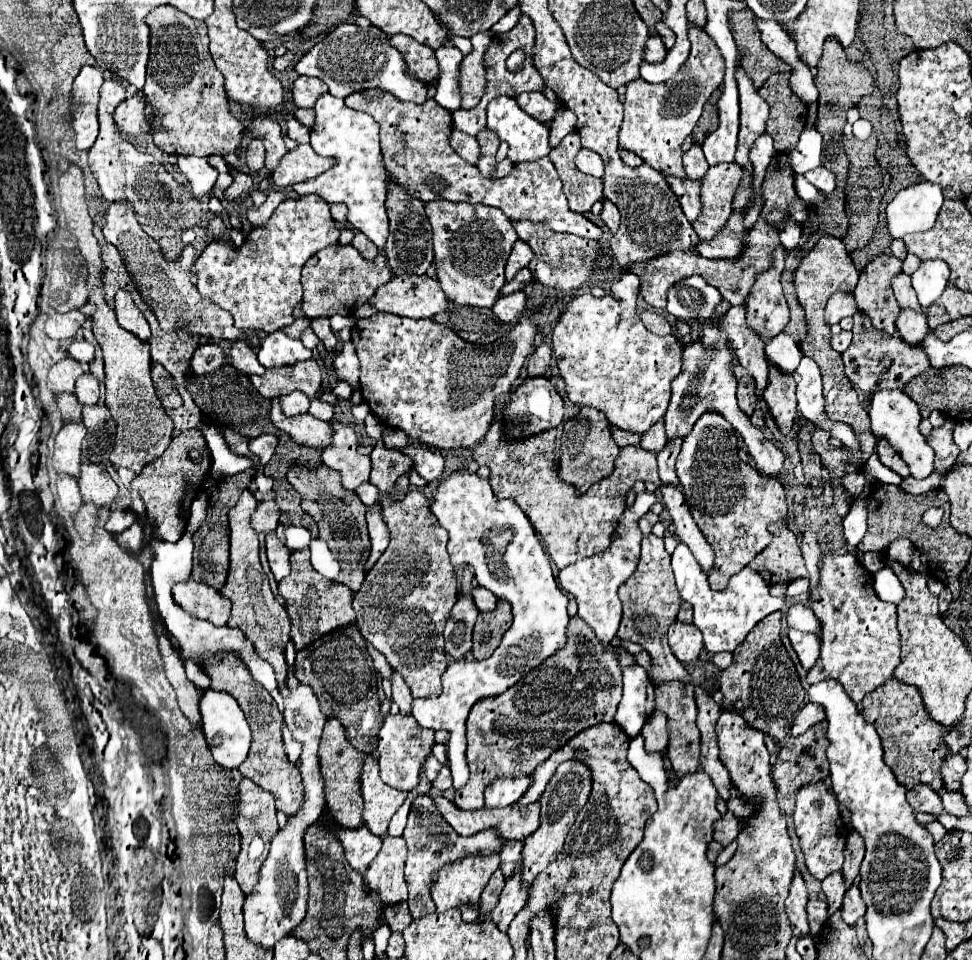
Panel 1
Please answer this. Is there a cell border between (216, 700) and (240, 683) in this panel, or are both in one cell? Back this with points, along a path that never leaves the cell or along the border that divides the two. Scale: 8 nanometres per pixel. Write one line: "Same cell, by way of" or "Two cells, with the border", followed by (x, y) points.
Two cells, with the border (211, 688), (216, 691), (231, 693), (236, 698), (242, 711), (244, 711), (246, 721), (248, 721), (251, 729), (251, 747), (248, 756), (237, 770)

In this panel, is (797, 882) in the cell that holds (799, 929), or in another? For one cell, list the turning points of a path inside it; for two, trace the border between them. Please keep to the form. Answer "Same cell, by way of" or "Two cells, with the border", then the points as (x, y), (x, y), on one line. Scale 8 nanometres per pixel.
Same cell, by way of (796, 906)

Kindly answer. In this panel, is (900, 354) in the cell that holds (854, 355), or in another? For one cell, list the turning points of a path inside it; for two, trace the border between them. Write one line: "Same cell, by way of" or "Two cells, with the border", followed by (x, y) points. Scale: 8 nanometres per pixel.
Same cell, by way of (865, 346)

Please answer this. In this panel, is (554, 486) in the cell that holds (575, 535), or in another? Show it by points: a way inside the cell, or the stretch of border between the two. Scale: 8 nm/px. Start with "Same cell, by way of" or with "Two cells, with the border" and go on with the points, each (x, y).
Same cell, by way of (567, 511)

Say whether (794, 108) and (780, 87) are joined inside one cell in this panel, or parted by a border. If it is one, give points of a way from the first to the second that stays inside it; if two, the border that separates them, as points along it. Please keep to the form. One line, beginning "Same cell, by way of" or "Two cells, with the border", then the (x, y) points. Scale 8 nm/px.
Same cell, by way of (783, 98)

